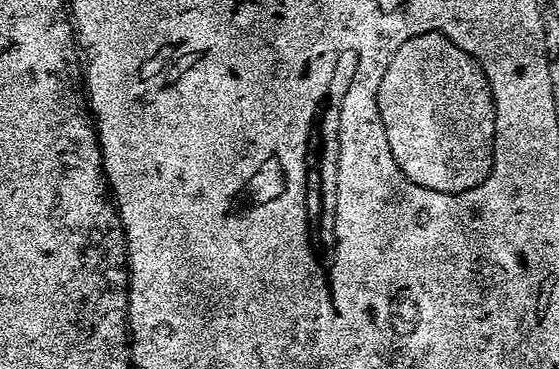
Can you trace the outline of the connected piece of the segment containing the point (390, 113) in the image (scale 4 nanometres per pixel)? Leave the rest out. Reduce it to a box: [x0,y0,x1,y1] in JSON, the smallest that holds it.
[376,30,495,193]

